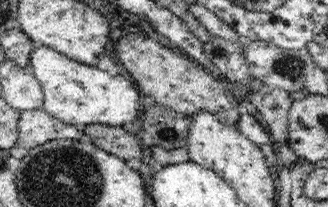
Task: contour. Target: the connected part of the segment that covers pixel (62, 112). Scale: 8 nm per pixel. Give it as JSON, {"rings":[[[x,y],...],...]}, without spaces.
{"rings":[[[36,47],[31,54],[31,70],[40,81],[45,101],[42,109],[58,120],[69,125],[85,127],[88,124],[108,124],[108,126],[122,126],[126,122],[134,122],[140,116],[140,94],[132,85],[132,79],[121,74],[117,77],[98,67],[88,66],[50,47]]]}

